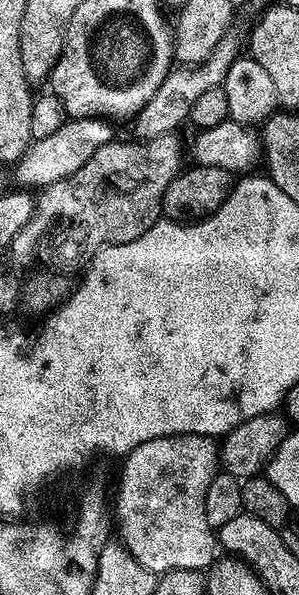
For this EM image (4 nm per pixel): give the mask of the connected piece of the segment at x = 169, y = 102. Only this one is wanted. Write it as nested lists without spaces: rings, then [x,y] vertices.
[[[225,44],[218,48],[205,63],[202,63],[201,66],[196,67],[194,70],[187,68],[170,69],[169,75],[163,80],[163,84],[159,84],[155,96],[151,96],[151,100],[147,100],[144,108],[132,115],[132,137],[142,142],[150,142],[159,136],[167,136],[180,131],[180,126],[184,127],[189,121],[189,113],[191,107],[195,104],[195,99],[201,93],[207,92],[207,88],[224,83],[225,73],[232,64],[234,57],[235,51],[229,47],[229,44]]]

